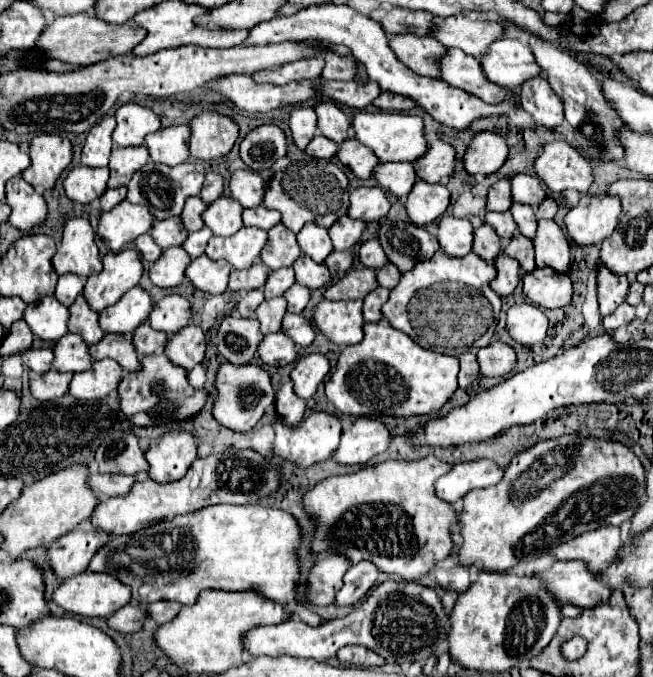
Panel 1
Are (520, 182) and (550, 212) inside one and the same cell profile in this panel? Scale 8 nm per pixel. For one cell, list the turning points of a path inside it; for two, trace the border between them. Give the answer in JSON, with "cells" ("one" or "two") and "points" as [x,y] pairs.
{"cells":"two","points":[[535,209],[537,209],[537,207],[541,204],[541,201],[544,200],[544,198],[547,198],[549,195]]}

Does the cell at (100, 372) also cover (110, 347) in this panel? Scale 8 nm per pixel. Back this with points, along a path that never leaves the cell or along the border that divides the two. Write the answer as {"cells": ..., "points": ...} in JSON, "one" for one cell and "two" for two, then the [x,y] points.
{"cells":"two","points":[[93,361],[112,359],[113,361],[116,361],[118,362],[118,364],[120,364],[120,366],[123,368],[124,373]]}

